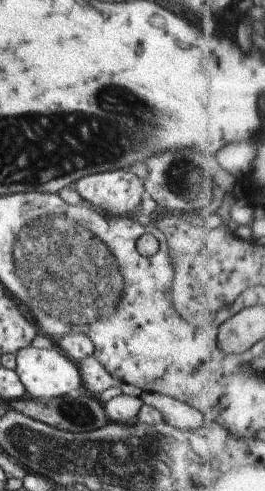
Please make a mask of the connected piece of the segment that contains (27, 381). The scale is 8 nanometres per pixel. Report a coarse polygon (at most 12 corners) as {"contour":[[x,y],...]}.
{"contour":[[56,345],[16,354],[16,373],[40,399],[82,387],[79,363]]}

